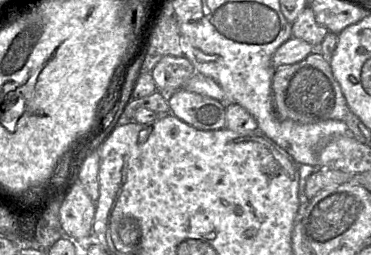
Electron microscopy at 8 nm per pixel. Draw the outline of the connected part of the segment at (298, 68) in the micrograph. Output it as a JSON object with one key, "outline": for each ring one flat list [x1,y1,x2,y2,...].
{"outline":[[318,50,304,60,279,66,272,78,273,106,281,119,302,124,315,124,326,120,344,121,351,112,341,87,335,79,330,62]]}

